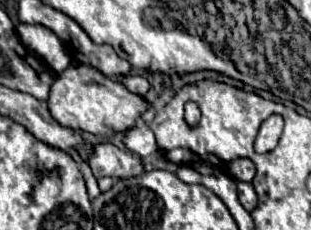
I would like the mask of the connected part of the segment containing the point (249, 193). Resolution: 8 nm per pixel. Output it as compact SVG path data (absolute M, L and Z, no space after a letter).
M239 183L237 185L237 189L239 189L239 199L241 199L241 205L247 209L247 211L253 211L255 207L257 207L257 193L255 193L255 189L253 189L253 185L251 183Z

